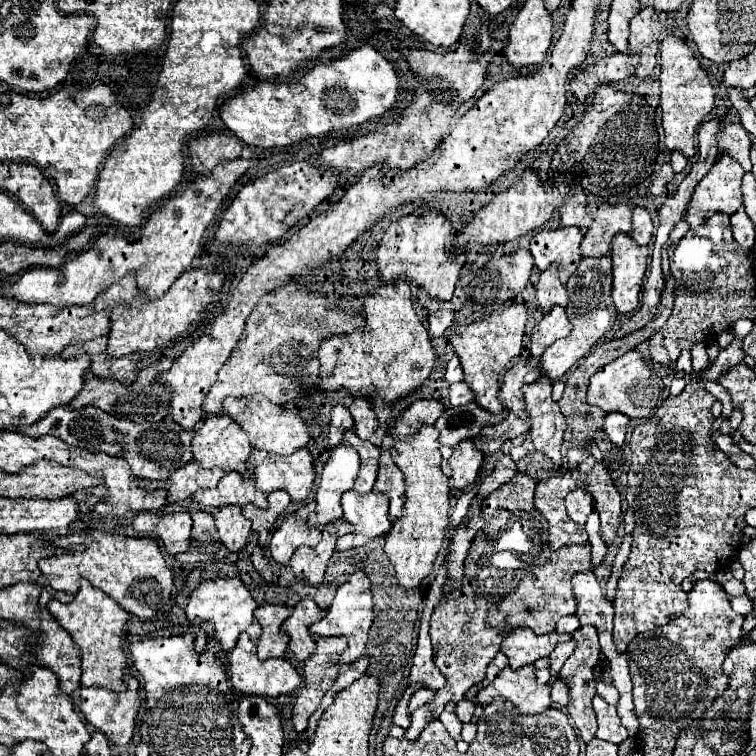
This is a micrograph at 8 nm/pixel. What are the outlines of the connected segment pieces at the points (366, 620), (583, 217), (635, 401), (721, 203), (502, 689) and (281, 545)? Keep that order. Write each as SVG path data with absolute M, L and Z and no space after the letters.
M356 572L346 584L342 584L326 610L326 616L310 626L312 636L346 636L348 638L348 648L340 658L342 666L348 666L350 662L358 660L364 654L364 646L368 640L368 630L374 620L372 614L372 594L370 594L370 580L364 572Z
M578 186L576 190L572 190L572 194L566 198L566 202L560 206L560 218L564 226L578 226L582 230L586 230L592 222L592 218L586 214L586 194L584 190Z
M630 350L624 356L616 358L608 366L602 366L588 384L586 402L592 406L598 406L604 414L610 412L622 412L628 418L650 418L654 416L654 410L660 406L660 390L650 384L652 372L644 364L640 352Z
M726 154L720 156L692 194L692 202L686 214L688 226L700 226L706 218L718 212L734 214L742 206L742 176L744 170L734 158Z
M524 666L520 670L504 668L500 674L476 694L480 706L488 706L494 698L506 698L516 704L520 714L542 714L552 706L550 686L536 684L534 666Z
M294 512L286 516L280 524L280 528L274 532L270 540L270 554L272 558L286 566L292 558L292 554L300 546L316 546L320 542L320 530L318 528L308 528L306 520Z

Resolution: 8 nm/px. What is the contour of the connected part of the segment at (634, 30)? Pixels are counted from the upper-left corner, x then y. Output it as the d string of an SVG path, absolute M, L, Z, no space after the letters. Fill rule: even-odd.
M682 4L676 12L670 14L656 16L654 6L644 6L636 14L636 18L630 22L629 49L631 53L638 54L641 58L642 65L637 65L635 69L638 78L644 79L653 73L662 38L674 34L684 42L692 40L688 38L686 14L688 4Z

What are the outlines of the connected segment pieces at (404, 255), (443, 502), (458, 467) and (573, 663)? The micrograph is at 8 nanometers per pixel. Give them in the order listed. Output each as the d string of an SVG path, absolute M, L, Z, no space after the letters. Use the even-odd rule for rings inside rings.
M426 212L420 218L406 216L392 224L382 242L378 244L376 264L382 280L390 282L396 278L406 278L414 286L426 290L430 298L450 300L454 286L460 274L460 268L466 262L466 250L462 246L442 244L448 240L448 220L438 212Z
M422 426L410 442L394 442L390 452L406 478L406 506L410 506L410 510L393 522L392 530L386 534L384 554L396 570L398 584L402 584L406 590L412 590L430 576L434 560L442 548L450 516L450 484L448 476L440 470L442 454L434 426Z
M464 440L454 448L454 454L450 456L450 468L452 468L452 490L464 490L466 486L474 484L482 466L482 452L472 446L472 442Z
M580 626L574 634L572 634L572 640L576 642L576 650L574 654L568 658L568 662L562 666L560 670L560 680L568 686L570 690L570 704L566 706L568 710L568 716L572 718L574 726L578 728L580 736L584 742L590 742L594 736L596 736L596 714L594 714L594 708L592 708L592 698L596 694L596 680L592 676L596 664L598 664L598 658L600 658L600 646L598 646L598 634L594 630L594 626Z

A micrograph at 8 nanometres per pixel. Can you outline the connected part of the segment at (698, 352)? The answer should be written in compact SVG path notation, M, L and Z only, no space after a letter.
M694 344L691 350L692 368L695 372L704 371L710 363L704 344Z

